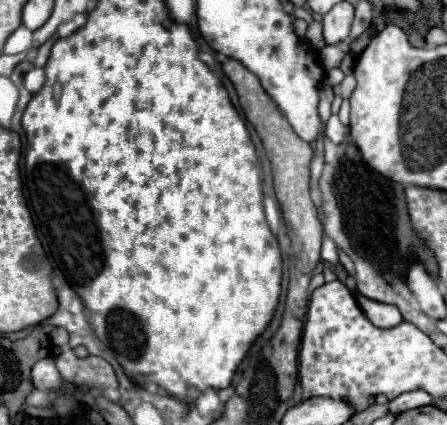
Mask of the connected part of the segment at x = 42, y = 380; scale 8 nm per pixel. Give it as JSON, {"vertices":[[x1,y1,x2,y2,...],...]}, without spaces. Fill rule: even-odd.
{"vertices":[[46,357,32,367,32,383,38,391,53,391,62,387,62,377,52,357]]}

